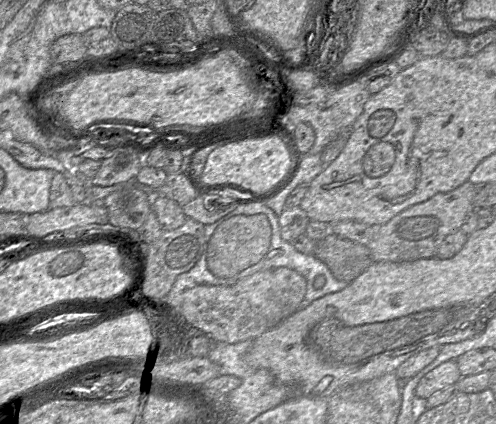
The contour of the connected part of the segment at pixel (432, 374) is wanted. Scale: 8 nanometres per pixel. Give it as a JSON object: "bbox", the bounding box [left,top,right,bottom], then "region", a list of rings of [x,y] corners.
{"bbox":[415,360,461,400],"region":[[[456,360],[447,361],[431,370],[419,381],[415,395],[419,400],[427,400],[436,392],[455,385],[461,378]]]}

